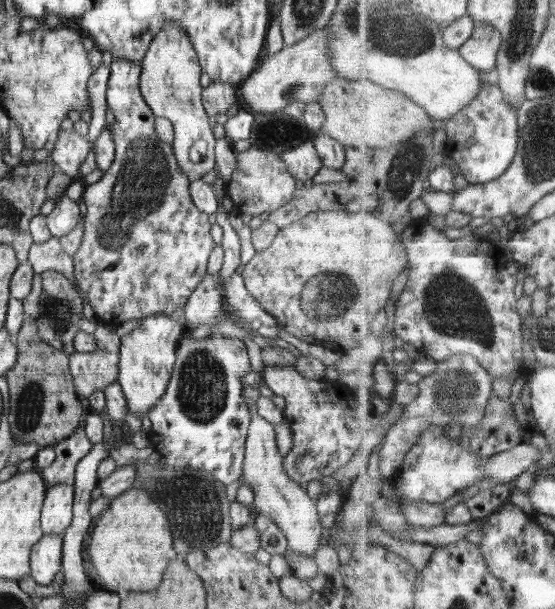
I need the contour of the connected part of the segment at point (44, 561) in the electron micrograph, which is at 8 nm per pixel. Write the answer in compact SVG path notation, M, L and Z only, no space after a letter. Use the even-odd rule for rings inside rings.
M43 534L32 547L30 574L40 585L49 585L56 573L62 571L63 537L61 534Z

